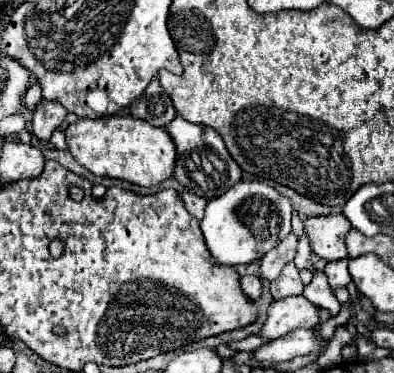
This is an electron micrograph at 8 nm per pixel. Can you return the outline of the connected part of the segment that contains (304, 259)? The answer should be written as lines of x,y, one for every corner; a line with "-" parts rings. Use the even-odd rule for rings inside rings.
303,233
299,237
299,245
297,245
297,253
295,253
293,261
295,261
295,265
299,269
311,269
311,271
315,271
315,267
311,263
311,245
309,245
309,235
307,233

